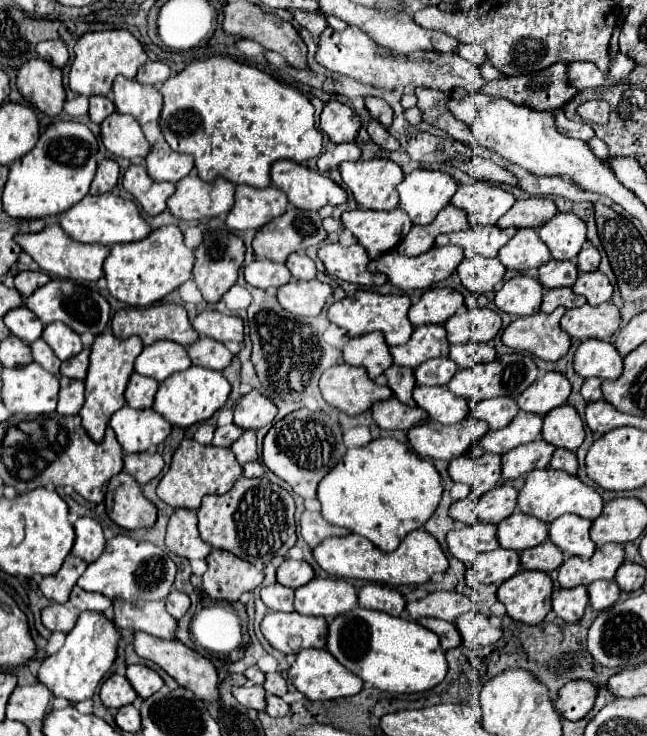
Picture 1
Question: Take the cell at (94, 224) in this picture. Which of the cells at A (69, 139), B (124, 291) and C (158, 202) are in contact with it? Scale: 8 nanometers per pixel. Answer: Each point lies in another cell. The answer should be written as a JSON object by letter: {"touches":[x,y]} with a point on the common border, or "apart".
{"A":{"touches":[70,206]},"B":{"touches":[131,241]},"C":{"touches":[134,200]}}

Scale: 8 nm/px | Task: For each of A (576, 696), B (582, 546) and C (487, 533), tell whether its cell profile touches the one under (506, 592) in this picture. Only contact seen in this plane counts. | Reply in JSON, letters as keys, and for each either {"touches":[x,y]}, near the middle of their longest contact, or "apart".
{"A":"apart","B":"apart","C":"apart"}

